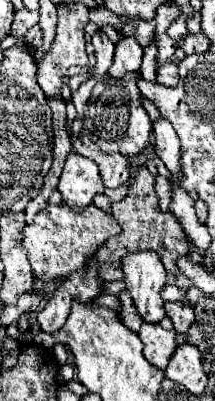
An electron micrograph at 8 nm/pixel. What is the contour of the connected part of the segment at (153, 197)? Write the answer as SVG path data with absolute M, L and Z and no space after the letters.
M139 167L137 175L129 187L127 197L119 203L111 203L113 217L117 223L121 223L123 231L121 231L121 235L109 239L109 243L105 243L103 247L99 247L95 251L97 273L99 273L101 281L117 281L117 279L121 279L121 267L119 267L121 257L125 257L127 253L133 253L133 251L153 249L159 253L159 257L169 273L169 281L175 283L177 287L181 287L183 291L187 291L193 283L183 273L179 273L177 265L175 265L177 257L187 255L187 237L181 231L181 225L177 223L177 219L173 219L171 213L163 213L159 209L157 193L155 193L155 189L151 189L151 181L155 181L155 177L147 171L147 167Z

